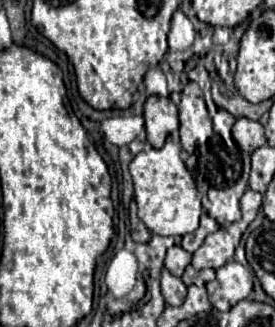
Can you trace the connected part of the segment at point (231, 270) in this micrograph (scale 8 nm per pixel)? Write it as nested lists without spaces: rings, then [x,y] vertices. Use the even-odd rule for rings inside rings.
[[[229,261],[217,269],[217,277],[207,283],[209,301],[219,311],[227,311],[253,291],[253,275],[237,261]]]

